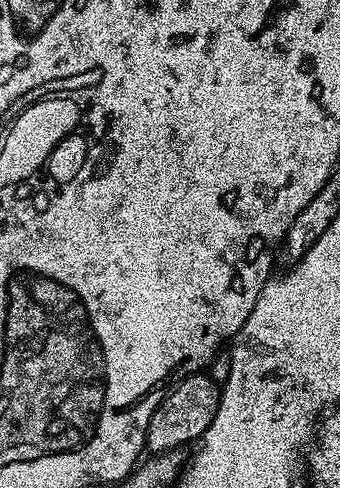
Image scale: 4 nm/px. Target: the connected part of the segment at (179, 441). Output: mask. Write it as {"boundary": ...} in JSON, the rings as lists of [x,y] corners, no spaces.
{"boundary":[[[203,371],[176,381],[150,418],[150,426],[146,430],[144,439],[147,451],[152,454],[170,452],[181,449],[184,446],[182,444],[191,445],[199,441],[204,431],[209,428],[210,422],[214,422],[214,414],[220,412],[218,410],[220,390],[221,385],[215,384]]]}

